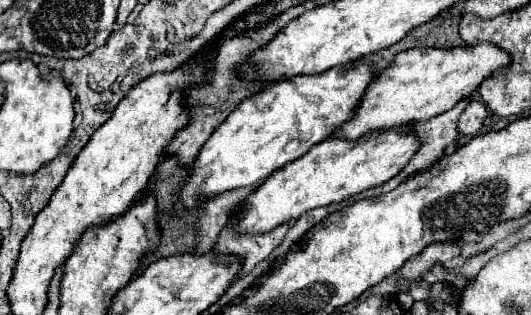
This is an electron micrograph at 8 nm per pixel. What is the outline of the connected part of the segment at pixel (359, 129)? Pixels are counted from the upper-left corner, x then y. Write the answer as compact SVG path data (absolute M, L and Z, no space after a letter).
M479 43L471 47L453 47L453 49L409 49L399 53L395 61L379 73L379 77L367 87L363 101L355 109L355 117L345 123L333 137L359 139L363 133L377 129L393 129L411 125L417 121L431 119L449 111L459 99L471 95L483 79L509 67L507 51L491 43Z

